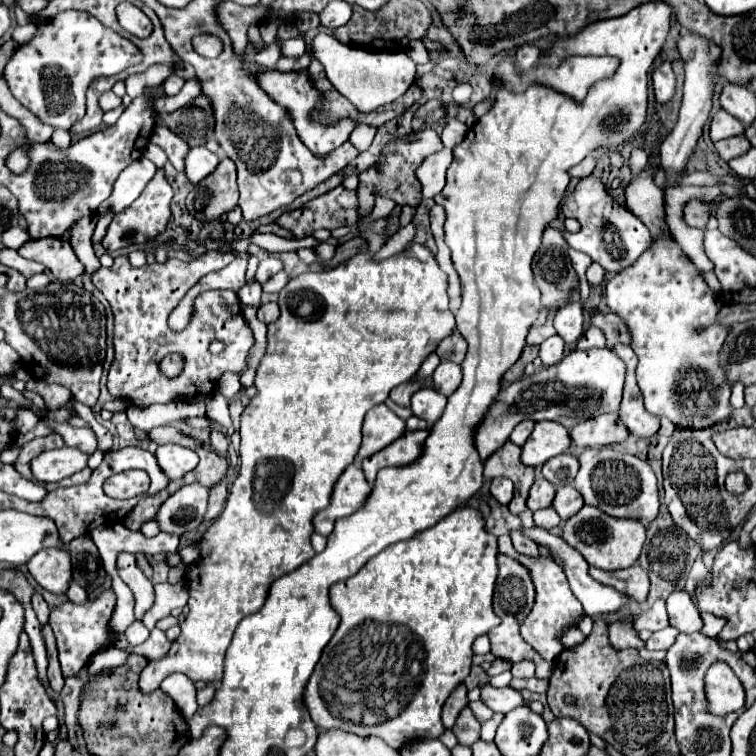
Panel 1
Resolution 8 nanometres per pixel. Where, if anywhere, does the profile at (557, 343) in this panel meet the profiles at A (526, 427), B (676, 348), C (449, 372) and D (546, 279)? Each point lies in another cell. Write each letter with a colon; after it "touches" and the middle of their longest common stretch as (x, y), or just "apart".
A: apart
B: apart
C: apart
D: apart

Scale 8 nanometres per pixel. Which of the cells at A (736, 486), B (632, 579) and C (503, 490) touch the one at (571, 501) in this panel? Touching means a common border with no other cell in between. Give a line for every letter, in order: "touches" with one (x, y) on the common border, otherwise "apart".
A: apart
B: apart
C: apart

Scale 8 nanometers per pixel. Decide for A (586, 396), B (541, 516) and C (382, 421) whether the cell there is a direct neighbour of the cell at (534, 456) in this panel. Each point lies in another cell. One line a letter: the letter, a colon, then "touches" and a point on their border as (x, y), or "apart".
A: touches (555, 421)
B: apart
C: apart

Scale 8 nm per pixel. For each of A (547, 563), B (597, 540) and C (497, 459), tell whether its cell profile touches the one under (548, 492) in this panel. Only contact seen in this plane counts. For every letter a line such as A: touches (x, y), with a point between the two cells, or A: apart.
A: apart
B: apart
C: touches (529, 489)

